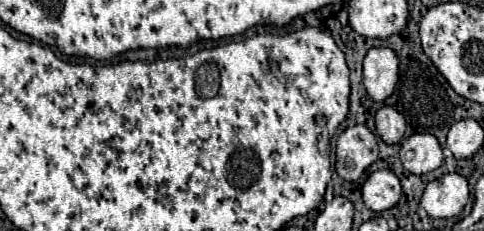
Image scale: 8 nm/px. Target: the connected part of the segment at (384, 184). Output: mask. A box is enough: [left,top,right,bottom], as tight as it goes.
[363,169,401,211]

